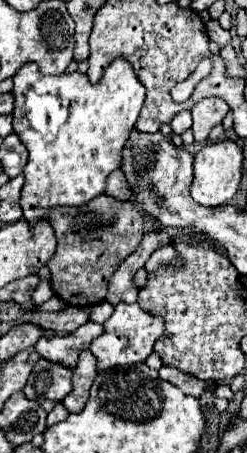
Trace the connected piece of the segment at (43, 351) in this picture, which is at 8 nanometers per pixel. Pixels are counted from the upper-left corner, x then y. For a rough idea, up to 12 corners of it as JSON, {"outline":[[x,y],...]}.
{"outline":[[85,323],[69,335],[43,335],[33,347],[55,363],[75,367],[77,357],[103,333]]}

